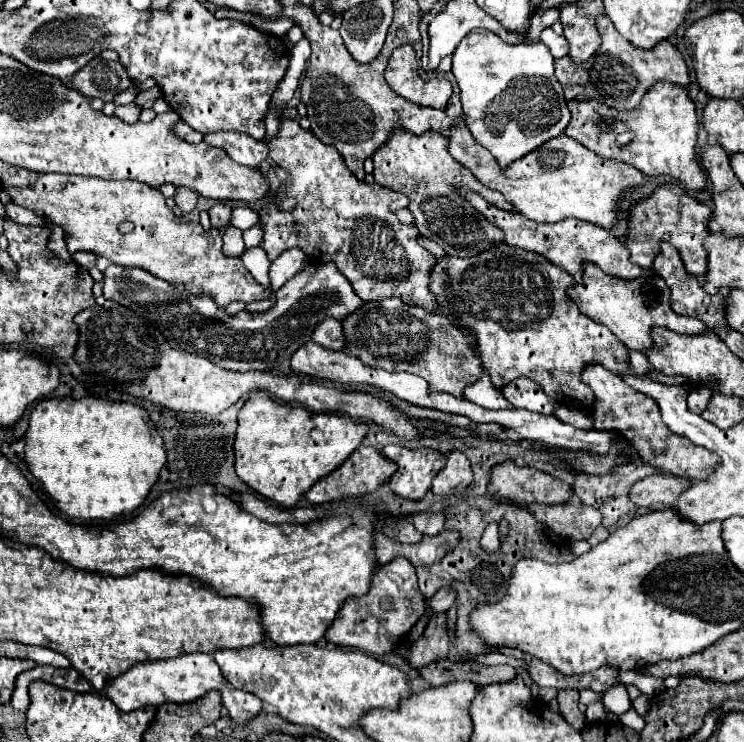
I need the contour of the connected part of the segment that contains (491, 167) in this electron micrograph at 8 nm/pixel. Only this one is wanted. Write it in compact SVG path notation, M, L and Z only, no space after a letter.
M456 123L452 129L450 151L454 159L468 167L482 185L500 191L524 217L538 223L558 223L574 217L612 229L620 221L618 209L622 195L628 189L642 187L646 183L646 177L632 165L602 159L568 135L550 139L544 147L532 151L532 155L512 163L512 167L500 167L494 155L472 139L468 127L464 123Z

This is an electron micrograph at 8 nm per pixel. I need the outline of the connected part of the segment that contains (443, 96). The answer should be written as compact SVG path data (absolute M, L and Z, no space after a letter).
M402 45L392 51L386 67L386 83L394 93L402 95L404 99L434 109L444 109L452 95L452 83L448 79L422 79L412 45Z

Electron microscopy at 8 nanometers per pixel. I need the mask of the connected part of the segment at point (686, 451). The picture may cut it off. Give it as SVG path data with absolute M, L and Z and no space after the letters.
M590 365L582 371L582 379L596 395L594 409L592 409L594 429L596 431L620 431L626 439L634 443L644 463L652 465L654 469L662 473L670 473L670 475L686 477L686 479L698 479L698 481L708 479L714 467L720 465L720 457L716 453L710 453L704 447L690 443L686 437L672 433L662 421L660 407L656 405L656 401L648 399L644 393L626 385L622 377L614 375L608 369L600 369L598 365Z

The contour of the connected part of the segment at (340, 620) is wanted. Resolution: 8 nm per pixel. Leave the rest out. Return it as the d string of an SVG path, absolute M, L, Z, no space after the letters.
M394 557L390 563L376 567L370 591L366 595L344 601L324 637L334 645L360 649L372 655L384 655L398 649L404 635L414 627L424 611L426 601L418 589L418 579L412 563L404 557Z

